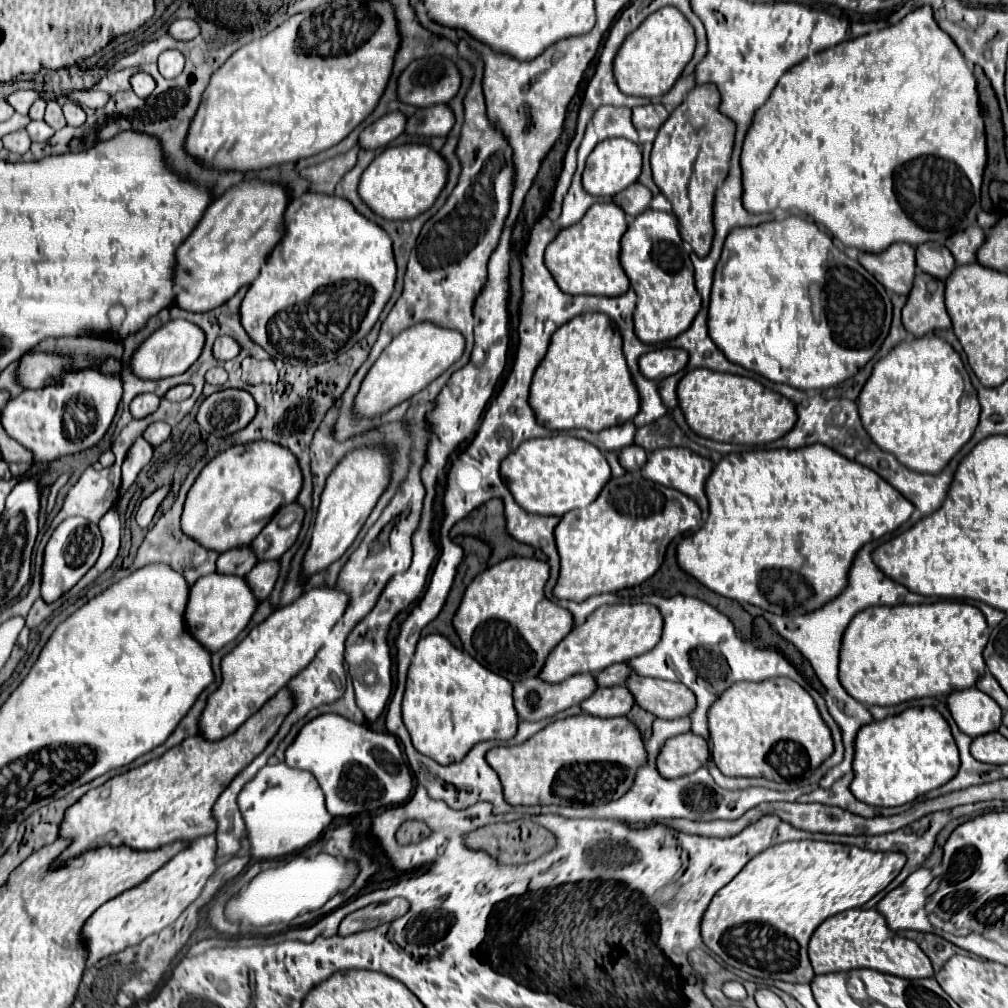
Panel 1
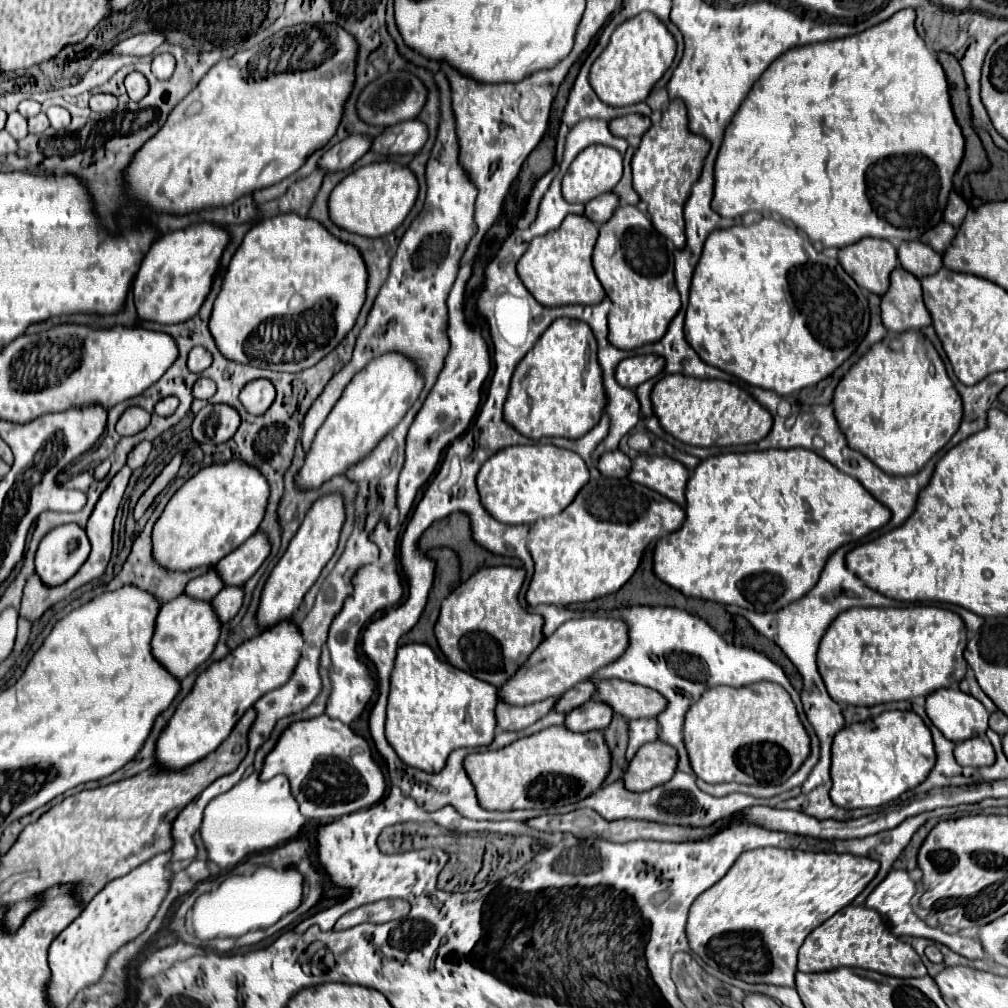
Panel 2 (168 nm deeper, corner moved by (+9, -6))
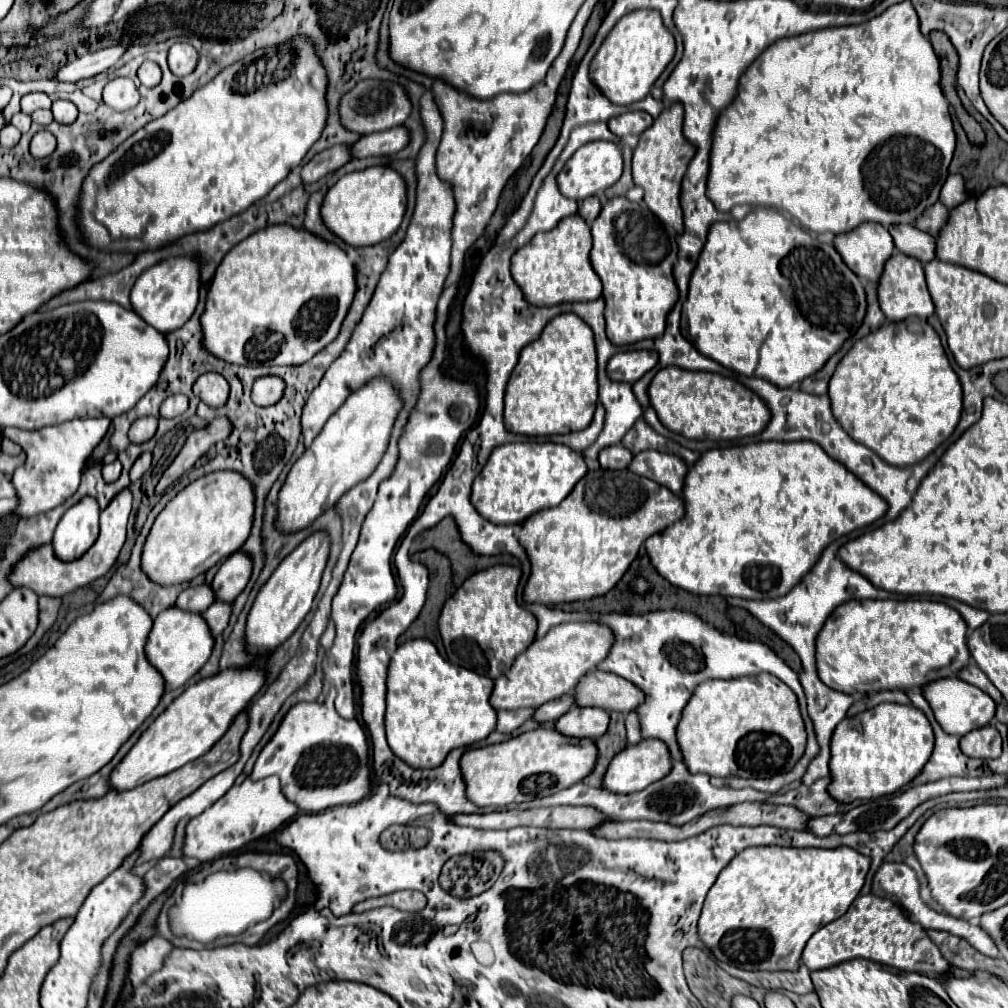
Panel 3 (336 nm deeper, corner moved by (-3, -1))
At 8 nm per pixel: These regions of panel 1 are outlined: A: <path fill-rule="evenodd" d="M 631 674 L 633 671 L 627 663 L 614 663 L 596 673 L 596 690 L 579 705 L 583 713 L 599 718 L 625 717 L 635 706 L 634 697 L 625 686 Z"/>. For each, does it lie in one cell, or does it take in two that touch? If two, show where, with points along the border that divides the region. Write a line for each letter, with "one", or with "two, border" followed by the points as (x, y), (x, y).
A: two, border (624, 685), (610, 686), (597, 687)

